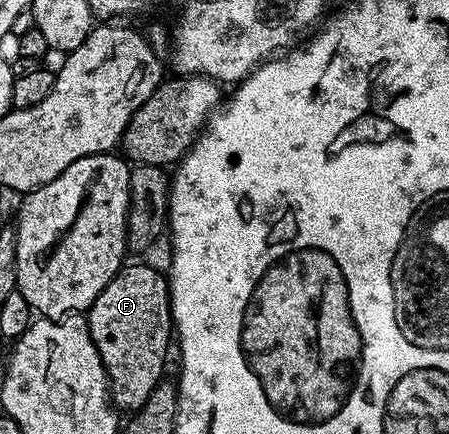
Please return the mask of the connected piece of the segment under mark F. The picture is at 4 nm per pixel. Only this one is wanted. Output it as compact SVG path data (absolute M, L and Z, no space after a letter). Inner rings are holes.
M124 265L119 274L105 284L101 296L93 300L85 317L93 344L97 344L97 352L105 364L112 403L120 411L140 410L149 400L153 388L164 381L167 349L173 346L168 279L164 275L162 278L151 266Z

